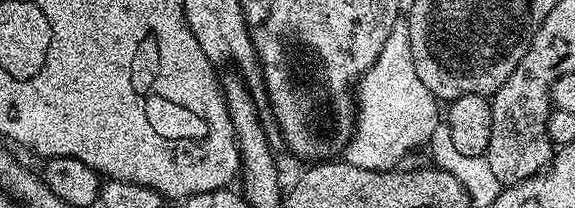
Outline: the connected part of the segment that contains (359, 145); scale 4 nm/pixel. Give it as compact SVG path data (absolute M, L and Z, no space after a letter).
M396 21L384 52L357 84L356 128L342 153L350 165L375 172L393 171L408 150L429 143L440 127L439 101L414 70L407 31L407 21Z

